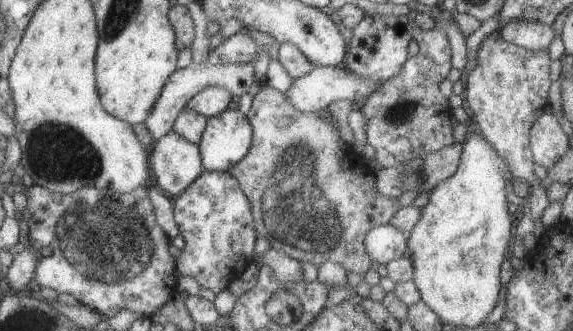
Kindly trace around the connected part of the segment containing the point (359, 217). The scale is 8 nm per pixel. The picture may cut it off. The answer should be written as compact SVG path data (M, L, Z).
M264 84L253 97L253 105L246 115L253 128L252 146L247 156L228 172L239 182L251 204L257 236L263 236L270 248L317 267L331 260L341 264L346 272L355 272L363 278L372 268L365 250L367 232L388 224L400 210L401 202L377 190L375 171L369 169L351 145L341 140L339 124L330 110L327 112L331 120L325 120L319 112L301 113L289 103L285 93Z

